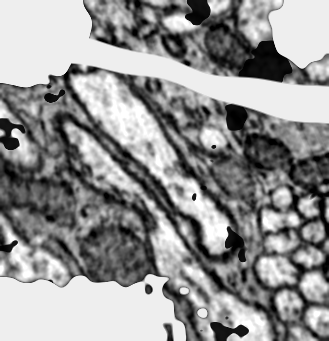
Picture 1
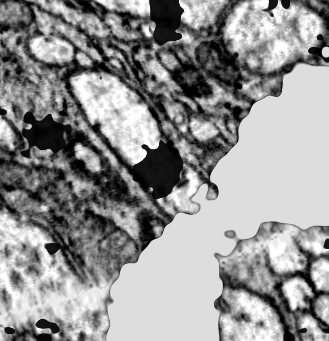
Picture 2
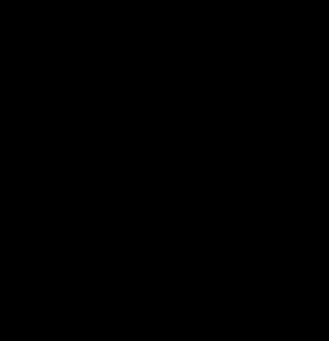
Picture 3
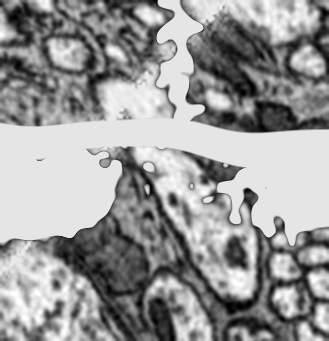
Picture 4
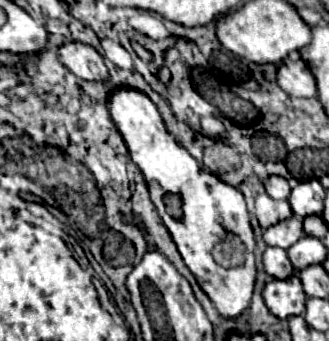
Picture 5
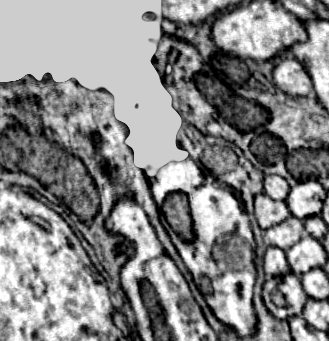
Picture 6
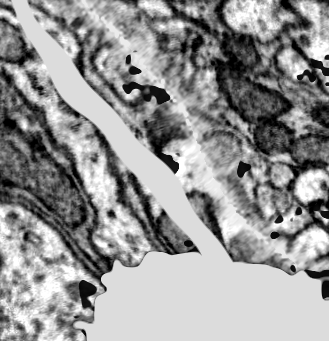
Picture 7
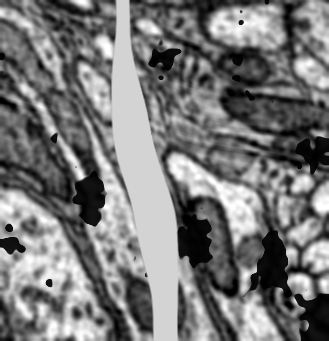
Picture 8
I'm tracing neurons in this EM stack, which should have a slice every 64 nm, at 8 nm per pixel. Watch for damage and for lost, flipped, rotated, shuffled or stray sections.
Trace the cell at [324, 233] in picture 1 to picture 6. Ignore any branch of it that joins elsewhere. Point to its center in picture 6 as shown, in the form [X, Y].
[315, 226]

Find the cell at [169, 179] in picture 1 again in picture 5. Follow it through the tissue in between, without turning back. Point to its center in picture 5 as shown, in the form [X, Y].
[215, 239]

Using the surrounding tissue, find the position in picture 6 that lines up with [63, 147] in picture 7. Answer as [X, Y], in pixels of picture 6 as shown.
[72, 132]

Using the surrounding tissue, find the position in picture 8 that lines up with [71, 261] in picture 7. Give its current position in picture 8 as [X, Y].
[64, 249]

